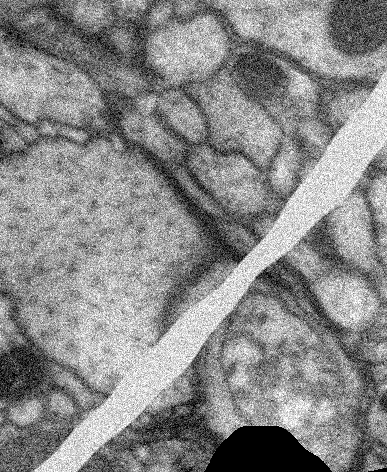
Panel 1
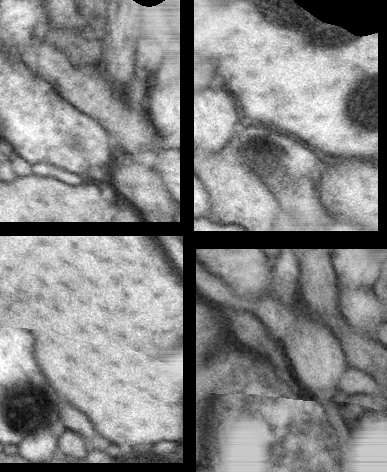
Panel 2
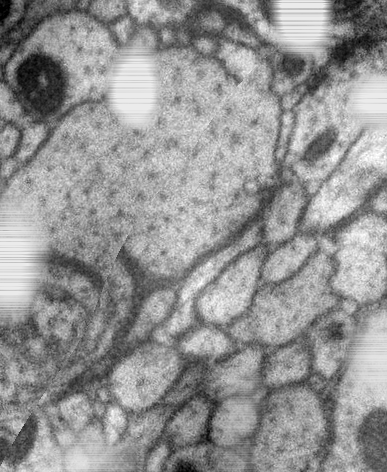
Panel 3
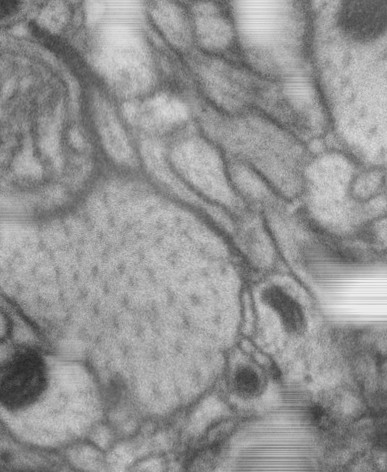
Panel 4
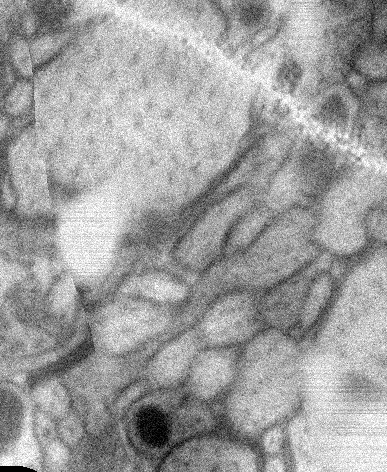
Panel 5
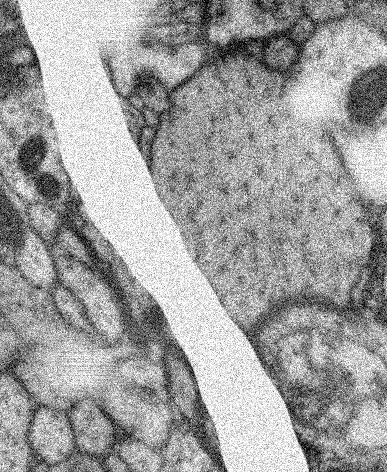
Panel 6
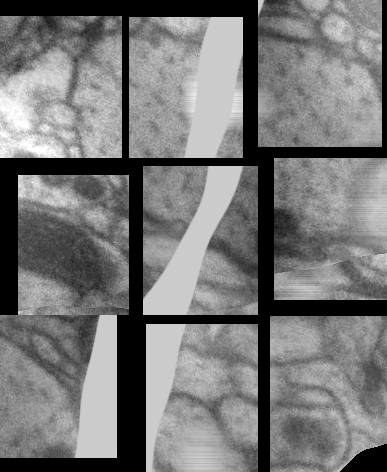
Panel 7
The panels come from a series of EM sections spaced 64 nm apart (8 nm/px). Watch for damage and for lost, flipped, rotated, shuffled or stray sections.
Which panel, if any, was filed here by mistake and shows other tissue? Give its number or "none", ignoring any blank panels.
none

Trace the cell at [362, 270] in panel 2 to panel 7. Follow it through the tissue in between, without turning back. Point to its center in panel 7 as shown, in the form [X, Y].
[243, 426]

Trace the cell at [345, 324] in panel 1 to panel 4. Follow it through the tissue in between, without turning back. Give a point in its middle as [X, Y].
[120, 52]

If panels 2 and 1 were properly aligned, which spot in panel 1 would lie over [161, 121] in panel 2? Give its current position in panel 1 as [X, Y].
[159, 62]

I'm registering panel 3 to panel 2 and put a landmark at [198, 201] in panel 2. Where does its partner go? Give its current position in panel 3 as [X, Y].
[277, 268]

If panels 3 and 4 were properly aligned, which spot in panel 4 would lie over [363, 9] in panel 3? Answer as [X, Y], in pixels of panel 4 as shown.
[308, 446]

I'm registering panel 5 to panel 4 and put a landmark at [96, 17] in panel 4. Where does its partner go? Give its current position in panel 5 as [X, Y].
[95, 397]

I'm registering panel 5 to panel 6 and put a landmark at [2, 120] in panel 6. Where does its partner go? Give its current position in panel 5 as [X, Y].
[333, 53]

